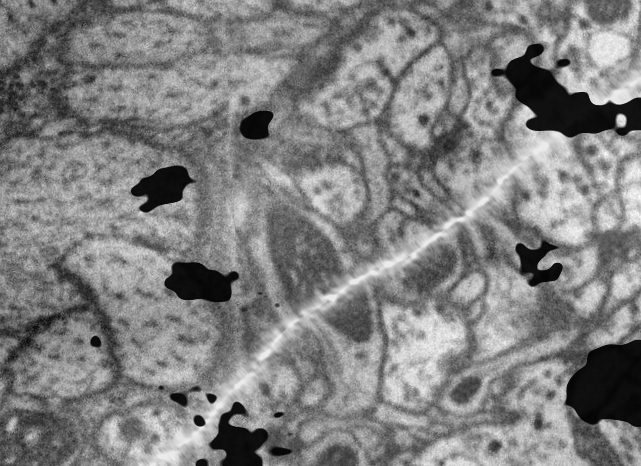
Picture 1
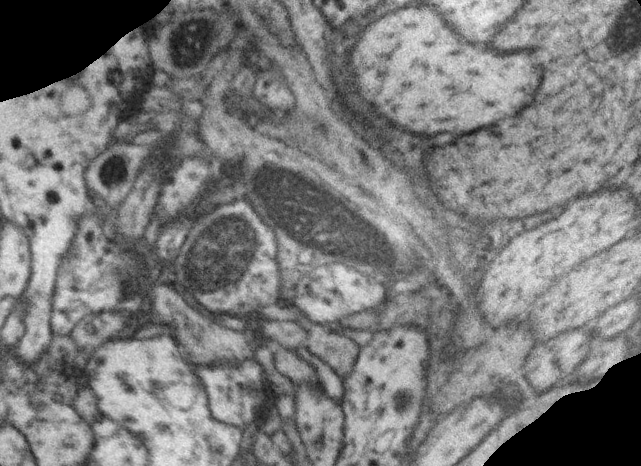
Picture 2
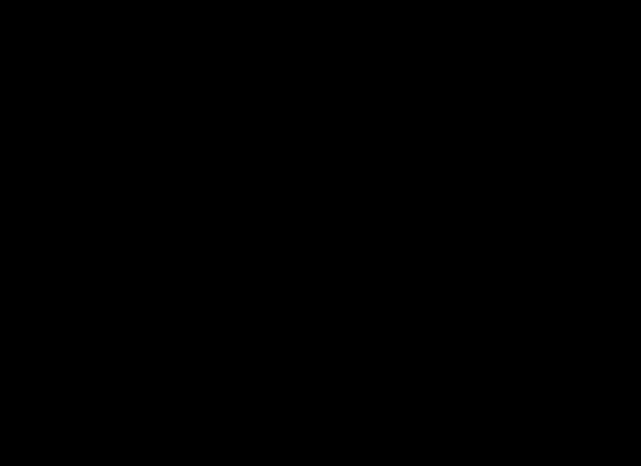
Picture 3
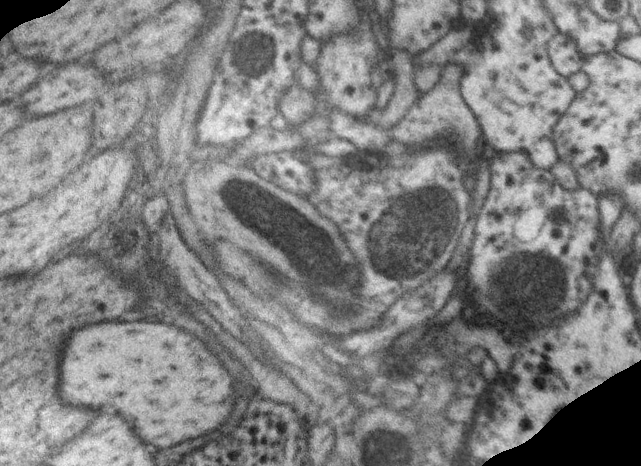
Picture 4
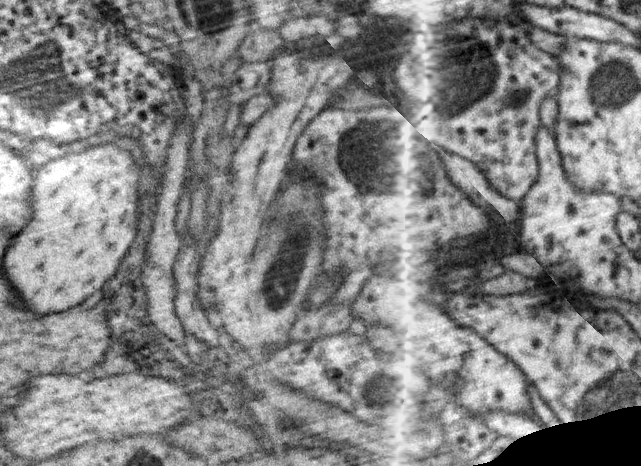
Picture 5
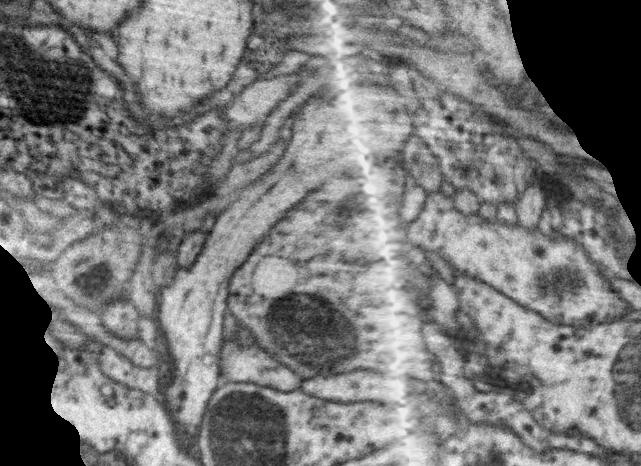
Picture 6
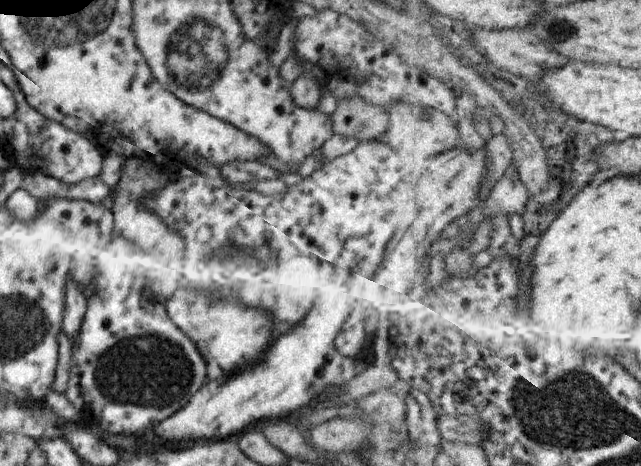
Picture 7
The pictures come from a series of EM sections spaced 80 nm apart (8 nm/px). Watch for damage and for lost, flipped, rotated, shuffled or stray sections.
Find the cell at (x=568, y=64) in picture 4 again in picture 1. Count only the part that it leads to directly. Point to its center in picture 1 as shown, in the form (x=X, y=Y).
(x=605, y=150)

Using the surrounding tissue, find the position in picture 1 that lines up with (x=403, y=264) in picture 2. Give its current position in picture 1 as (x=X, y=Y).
(x=254, y=170)

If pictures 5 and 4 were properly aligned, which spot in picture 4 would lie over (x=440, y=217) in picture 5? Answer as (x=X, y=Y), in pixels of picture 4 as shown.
(x=426, y=164)

